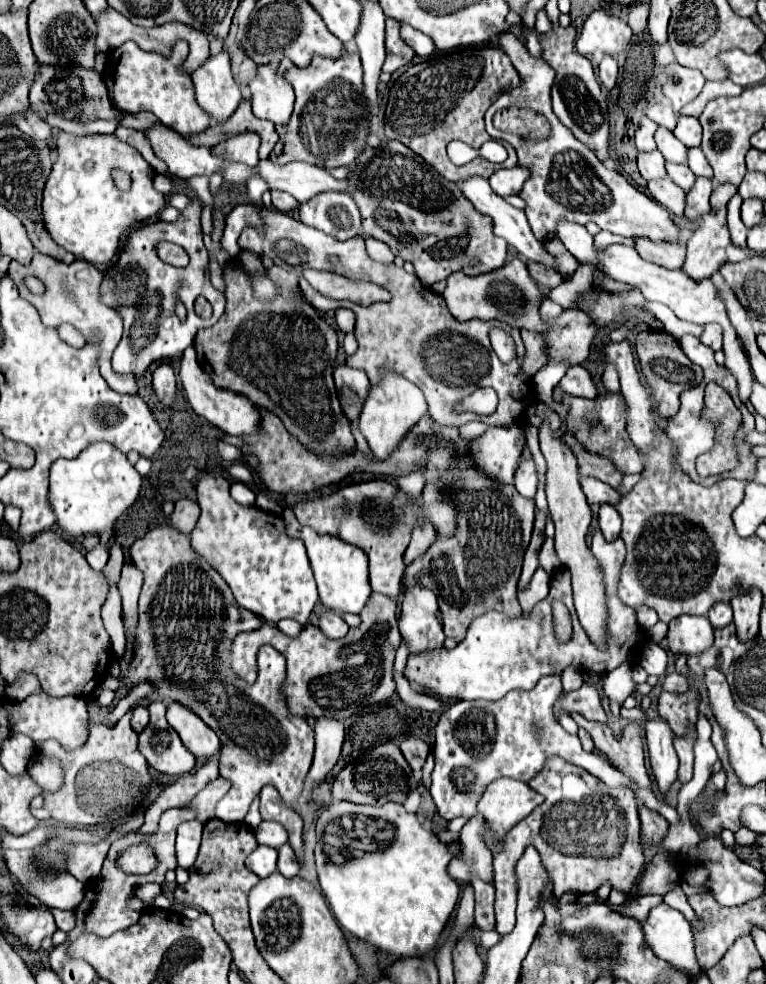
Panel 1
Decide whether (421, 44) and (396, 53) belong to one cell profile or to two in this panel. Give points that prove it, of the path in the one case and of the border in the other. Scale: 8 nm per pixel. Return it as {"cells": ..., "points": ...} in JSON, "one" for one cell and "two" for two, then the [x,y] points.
{"cells":"two","points":[[400,22],[400,36],[403,38],[403,41],[407,43],[407,45],[411,46],[411,49],[413,49],[413,51],[415,51],[416,54]]}

